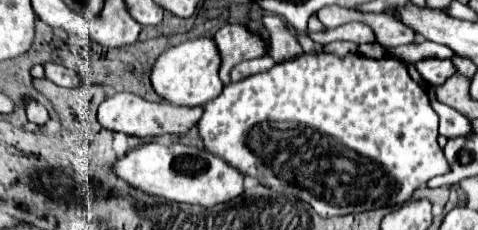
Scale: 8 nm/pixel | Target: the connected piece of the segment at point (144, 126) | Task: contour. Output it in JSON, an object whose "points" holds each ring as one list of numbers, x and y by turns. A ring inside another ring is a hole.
{"points":[[112,94,108,96,100,108,98,108,98,122,112,130,112,132,122,132,128,136,138,136,138,138,160,138,164,134,168,136,182,136,186,134,202,116,202,108,182,108,176,104,158,104,158,102,148,102,136,94]]}

